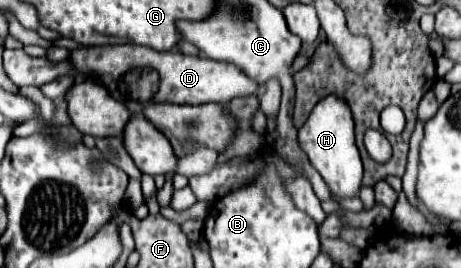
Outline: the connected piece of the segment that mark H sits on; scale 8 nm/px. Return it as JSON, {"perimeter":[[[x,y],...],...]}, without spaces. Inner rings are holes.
{"perimeter":[[[339,96],[323,98],[307,118],[307,122],[299,128],[301,148],[307,152],[311,164],[327,182],[329,190],[339,198],[357,196],[363,178],[363,166],[359,148],[355,144],[355,122],[351,116],[351,108]]]}

